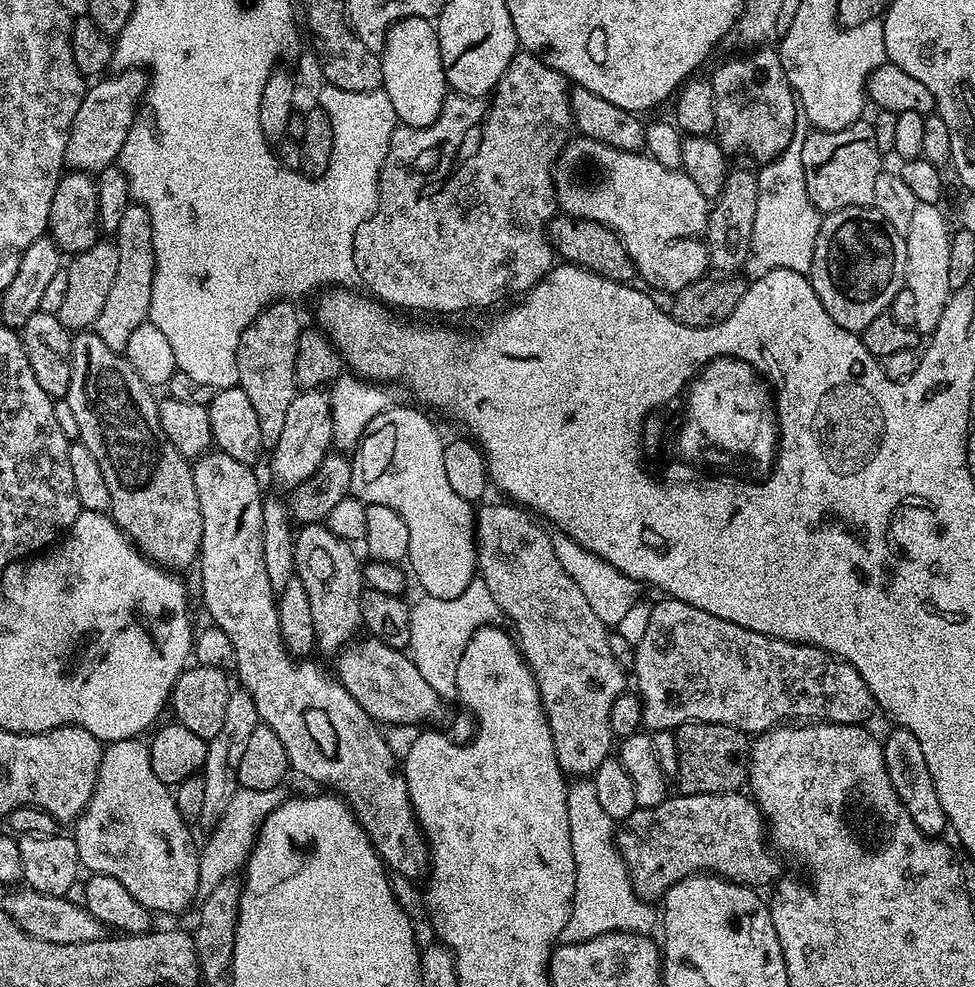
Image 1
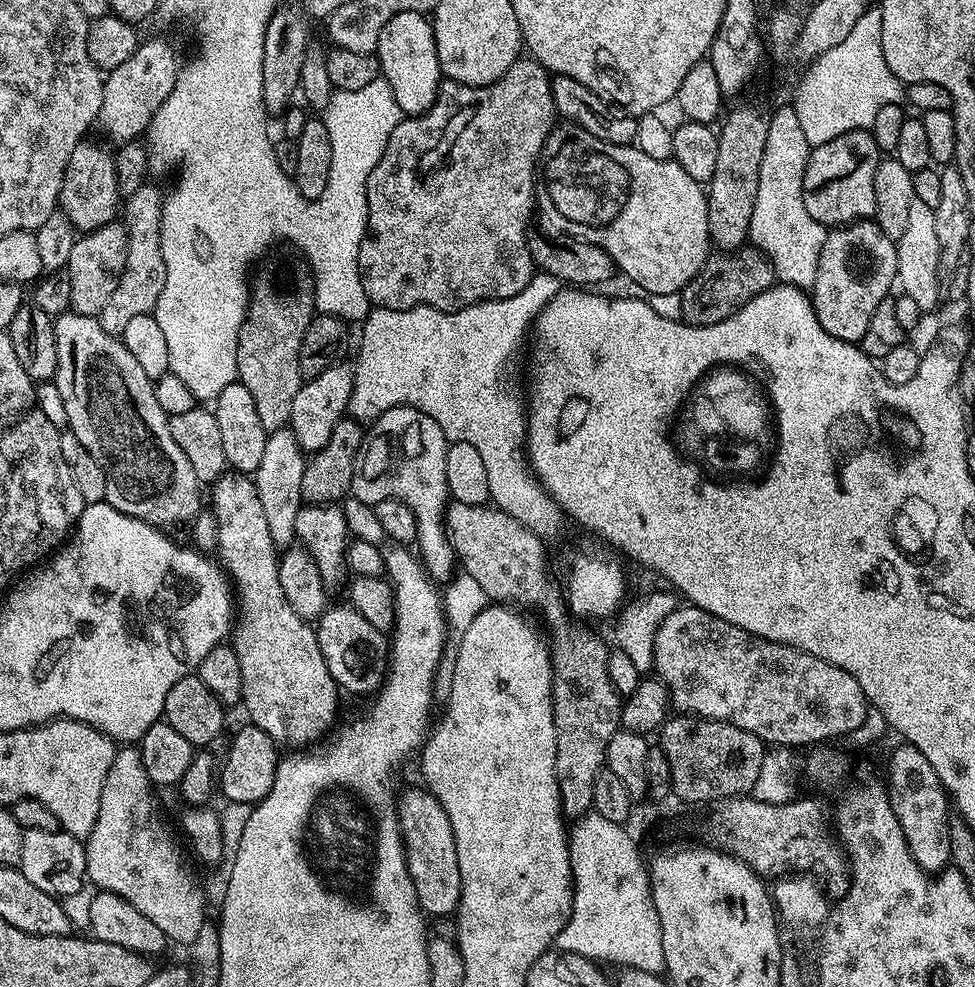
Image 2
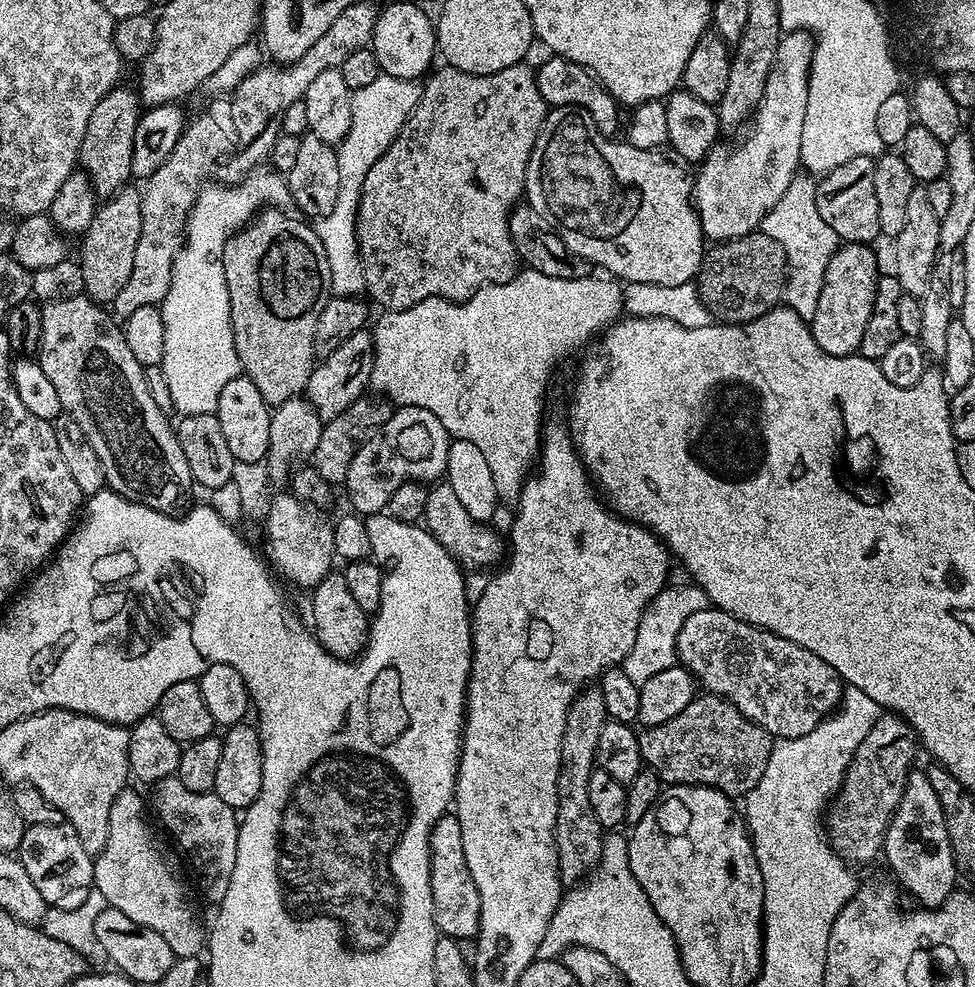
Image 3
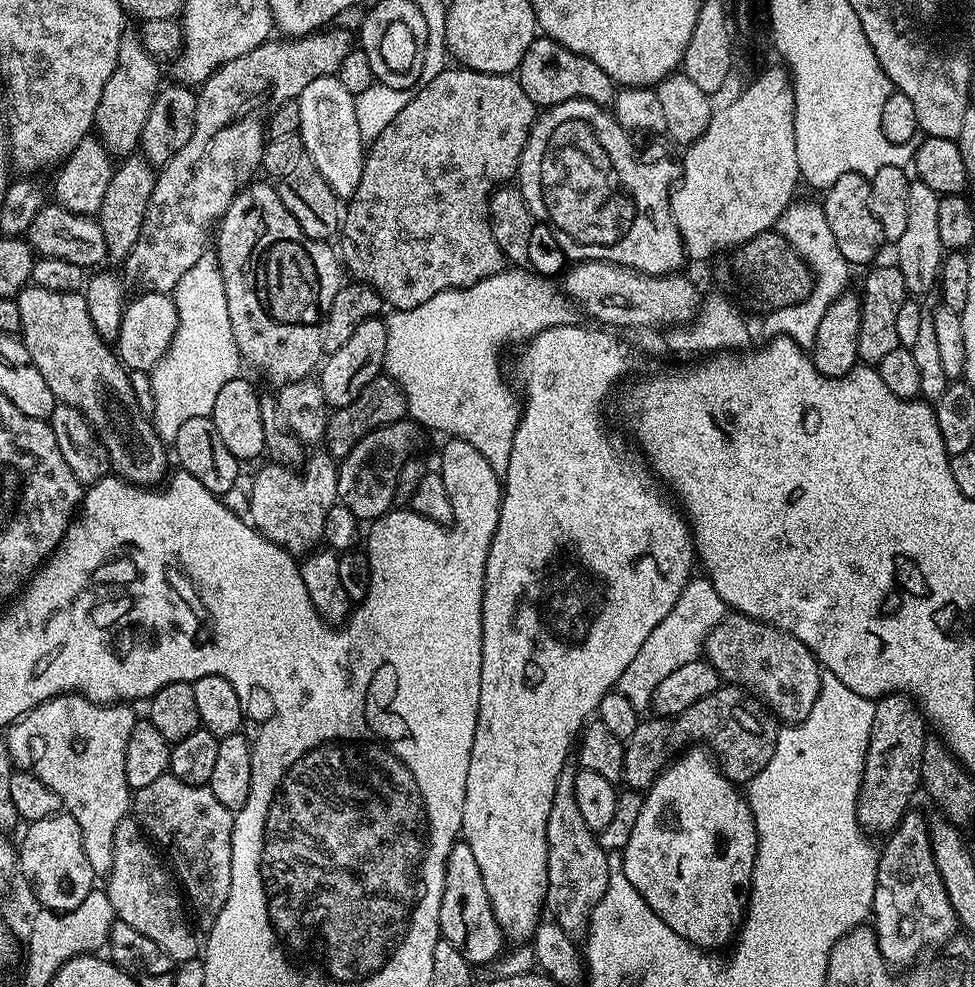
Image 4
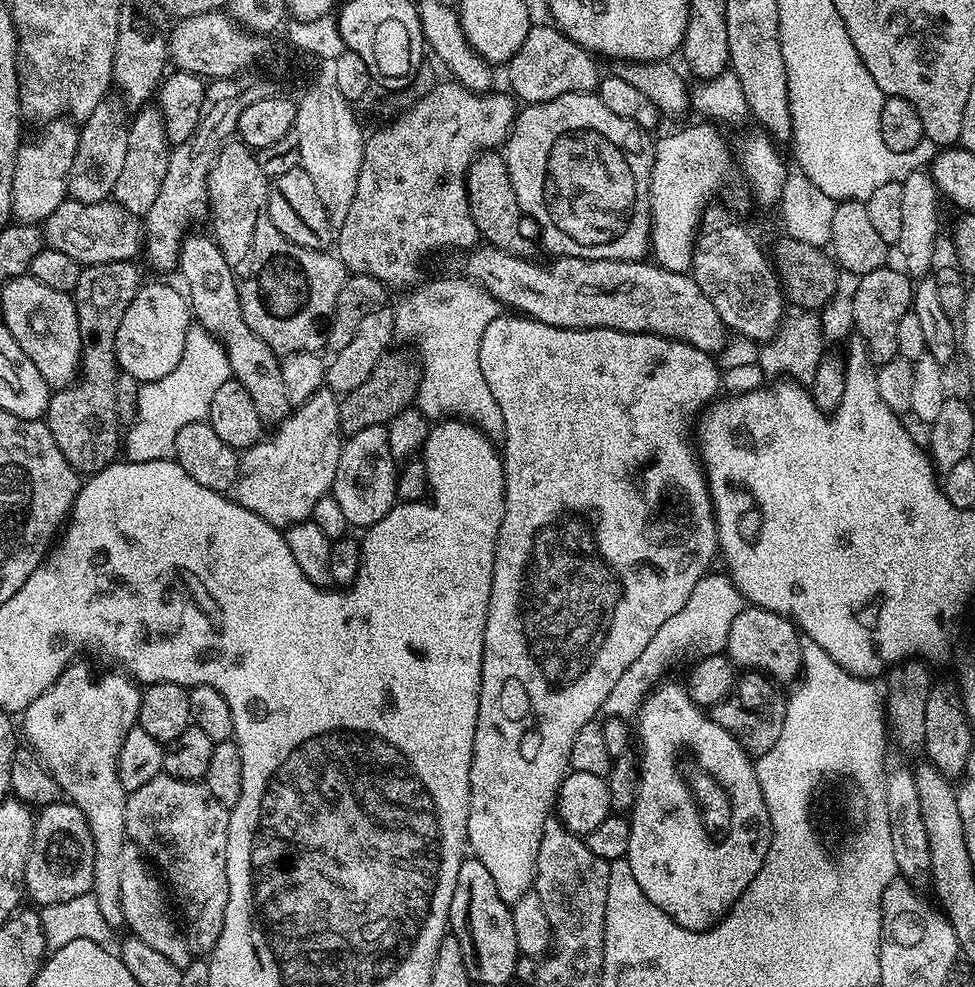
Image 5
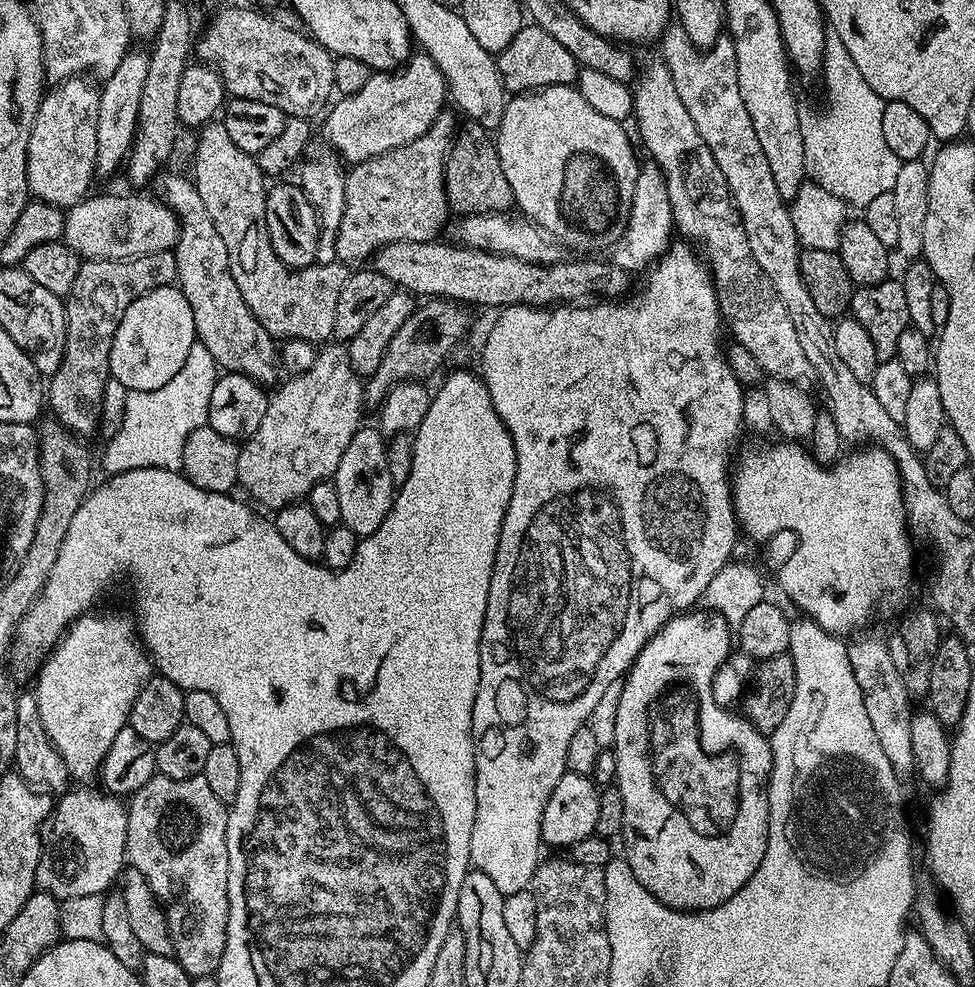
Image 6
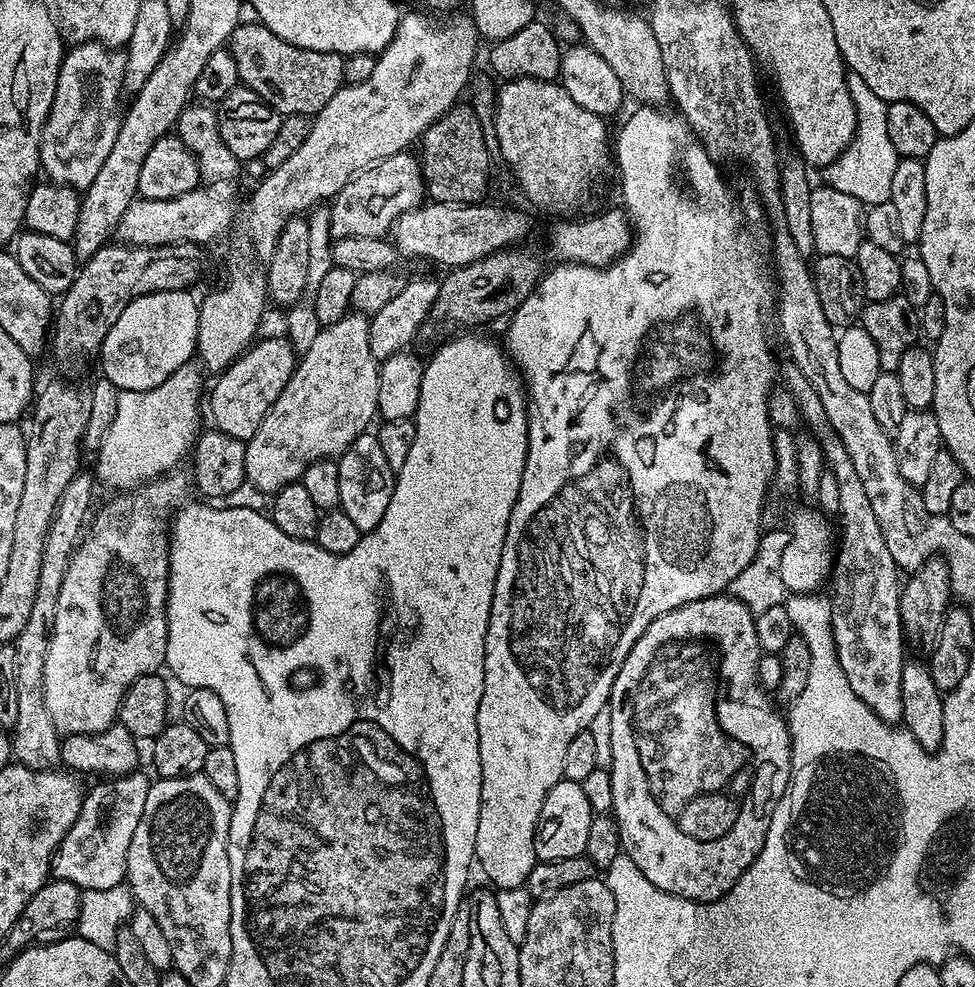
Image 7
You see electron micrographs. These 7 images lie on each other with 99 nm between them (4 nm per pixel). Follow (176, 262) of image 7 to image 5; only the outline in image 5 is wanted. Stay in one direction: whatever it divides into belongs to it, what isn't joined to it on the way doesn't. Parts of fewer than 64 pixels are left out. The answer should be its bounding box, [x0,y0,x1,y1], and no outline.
[46,260,142,474]

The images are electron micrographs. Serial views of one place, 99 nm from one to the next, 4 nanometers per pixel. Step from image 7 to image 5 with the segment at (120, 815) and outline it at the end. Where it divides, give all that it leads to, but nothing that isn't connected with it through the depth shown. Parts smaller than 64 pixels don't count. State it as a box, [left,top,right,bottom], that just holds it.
[24,802,94,906]

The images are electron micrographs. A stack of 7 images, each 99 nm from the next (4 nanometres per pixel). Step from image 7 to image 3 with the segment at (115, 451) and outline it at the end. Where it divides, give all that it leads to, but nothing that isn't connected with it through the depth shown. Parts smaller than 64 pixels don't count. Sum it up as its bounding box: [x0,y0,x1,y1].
[158,170,285,417]

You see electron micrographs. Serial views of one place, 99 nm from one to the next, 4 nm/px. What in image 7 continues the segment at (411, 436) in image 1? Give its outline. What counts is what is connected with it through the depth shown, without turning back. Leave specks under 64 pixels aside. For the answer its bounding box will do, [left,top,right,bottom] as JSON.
[338,434,396,533]

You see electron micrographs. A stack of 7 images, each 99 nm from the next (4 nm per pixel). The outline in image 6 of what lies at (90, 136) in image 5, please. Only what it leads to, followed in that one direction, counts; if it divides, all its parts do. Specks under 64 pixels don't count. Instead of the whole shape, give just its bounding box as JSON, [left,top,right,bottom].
[95,50,148,176]

